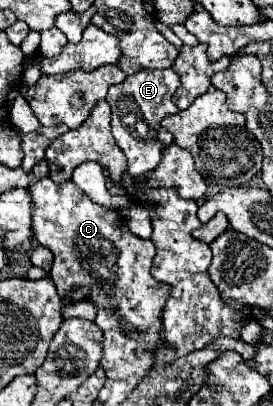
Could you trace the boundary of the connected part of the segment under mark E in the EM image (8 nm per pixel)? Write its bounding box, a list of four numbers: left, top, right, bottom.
[107,70,179,180]

